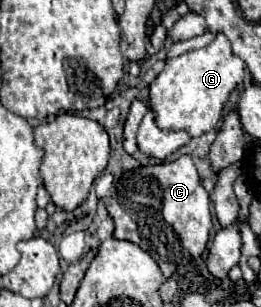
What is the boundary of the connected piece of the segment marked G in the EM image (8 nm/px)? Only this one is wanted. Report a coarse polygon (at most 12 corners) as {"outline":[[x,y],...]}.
{"outline":[[225,34],[151,84],[161,130],[215,130],[245,62]]}

